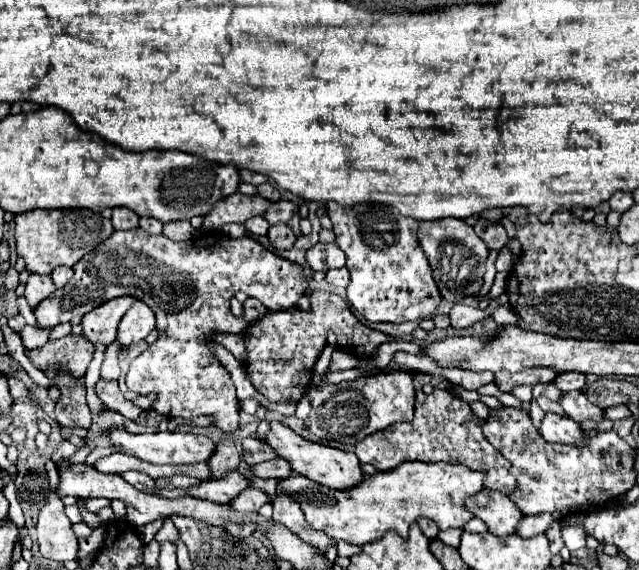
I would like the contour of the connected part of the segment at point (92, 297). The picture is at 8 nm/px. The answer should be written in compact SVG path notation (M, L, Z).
M130 229L114 231L110 239L98 245L98 249L86 253L86 257L82 257L82 261L76 263L74 277L66 283L66 287L58 289L52 297L40 301L40 305L34 309L34 315L38 327L52 329L58 323L84 317L88 311L96 309L98 305L114 297L134 295L142 299L146 305L150 305L150 309L156 315L156 329L160 337L156 343L150 345L150 349L146 349L132 361L126 373L128 389L138 395L156 393L158 399L152 409L160 415L184 421L212 417L214 427L222 429L224 433L234 433L240 425L240 401L236 397L230 373L218 363L218 359L206 347L206 341L210 341L210 333L242 333L246 323L242 323L242 319L230 313L230 297L234 297L238 291L244 291L248 297L258 299L268 309L290 309L308 291L308 287L308 277L298 263L272 253L248 235L240 239L230 239L224 233L208 233L208 239L196 237L192 241L176 243L164 235L154 237L142 229Z

